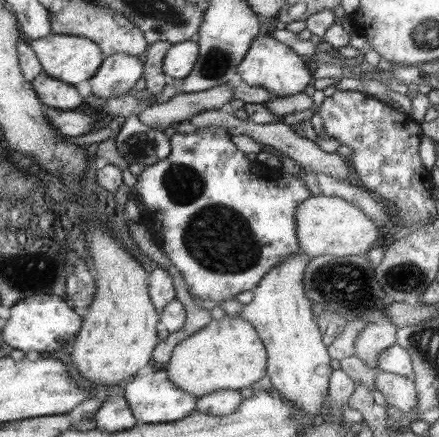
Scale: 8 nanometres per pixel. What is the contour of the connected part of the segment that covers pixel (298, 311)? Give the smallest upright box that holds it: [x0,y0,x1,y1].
[239,251,333,418]

